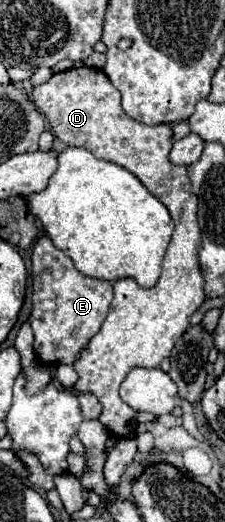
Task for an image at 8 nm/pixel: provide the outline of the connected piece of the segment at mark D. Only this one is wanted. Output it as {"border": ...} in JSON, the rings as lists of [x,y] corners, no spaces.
{"border":[[[75,67],[55,73],[47,83],[33,89],[37,109],[49,119],[51,131],[71,147],[83,147],[97,159],[117,163],[131,171],[171,213],[175,231],[163,259],[163,273],[155,287],[141,289],[133,279],[119,279],[113,283],[115,297],[111,301],[107,319],[101,331],[89,339],[73,363],[79,379],[71,387],[73,393],[93,393],[103,411],[97,417],[113,437],[133,437],[139,425],[137,411],[133,411],[121,397],[119,387],[133,367],[153,369],[169,357],[175,341],[187,331],[189,317],[205,301],[203,275],[199,271],[197,247],[201,243],[197,223],[197,197],[191,191],[187,167],[169,163],[171,127],[143,125],[131,119],[121,107],[121,95],[111,85],[109,77],[97,67]]]}

